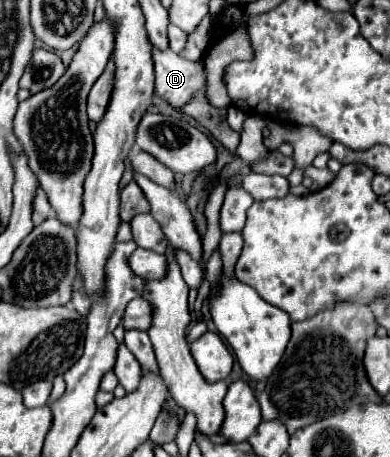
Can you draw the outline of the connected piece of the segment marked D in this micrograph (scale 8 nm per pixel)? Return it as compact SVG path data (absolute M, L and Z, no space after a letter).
M153 50L155 94L173 108L183 108L207 84L205 60L187 60L173 50Z

